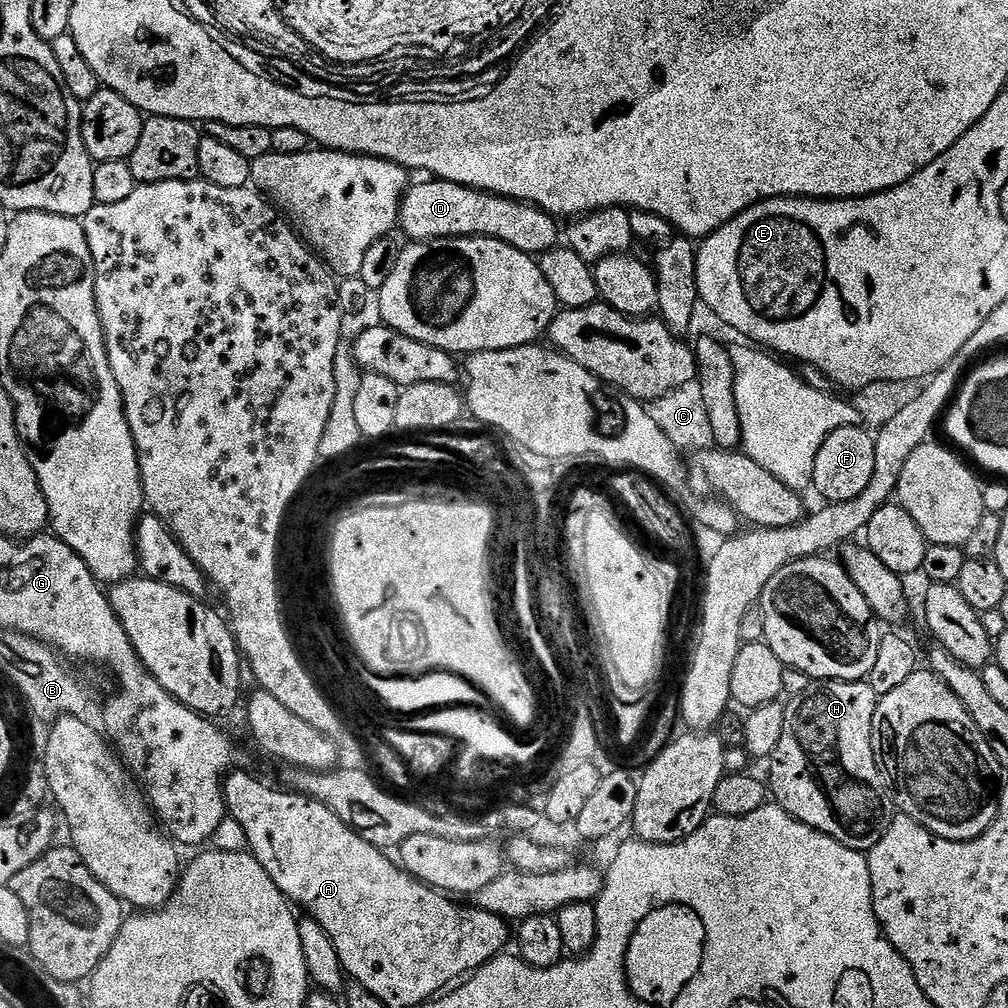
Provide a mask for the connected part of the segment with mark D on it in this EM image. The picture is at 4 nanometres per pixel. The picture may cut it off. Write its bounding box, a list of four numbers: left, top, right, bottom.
[398,178,557,254]

